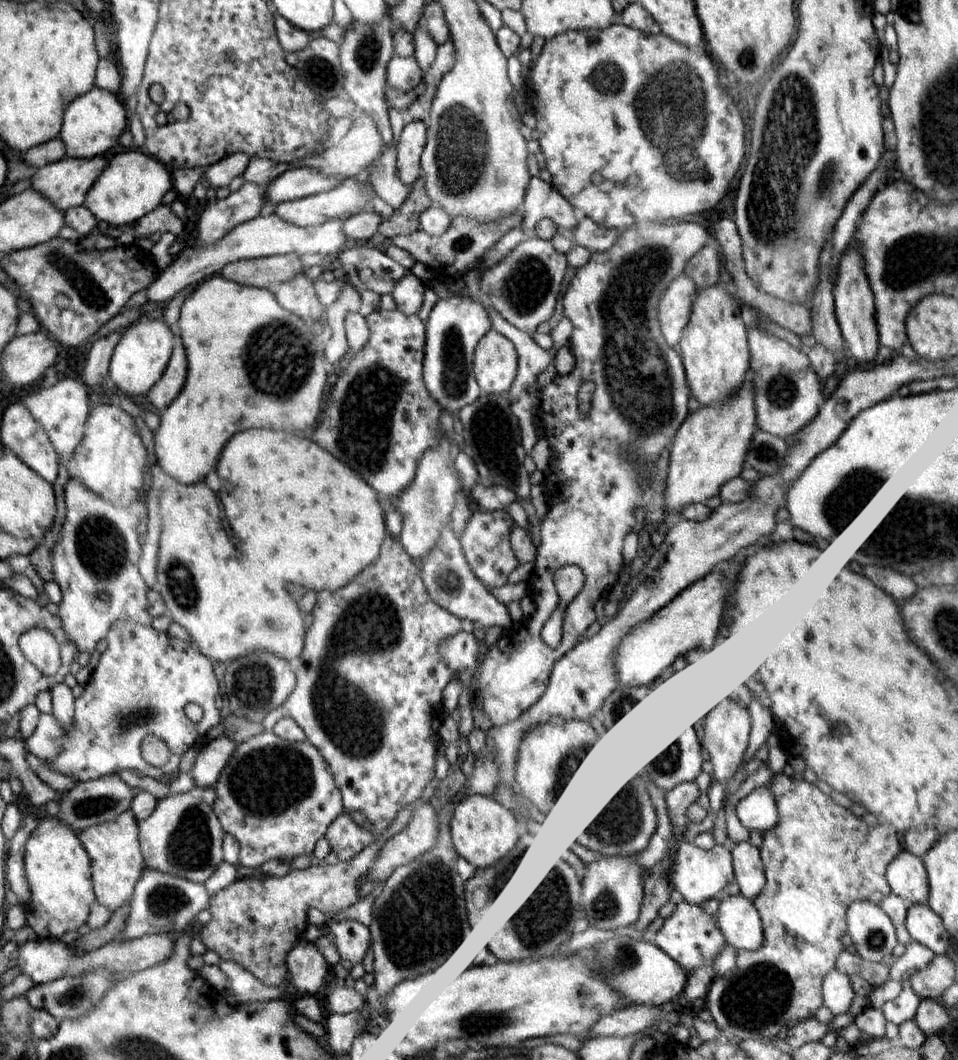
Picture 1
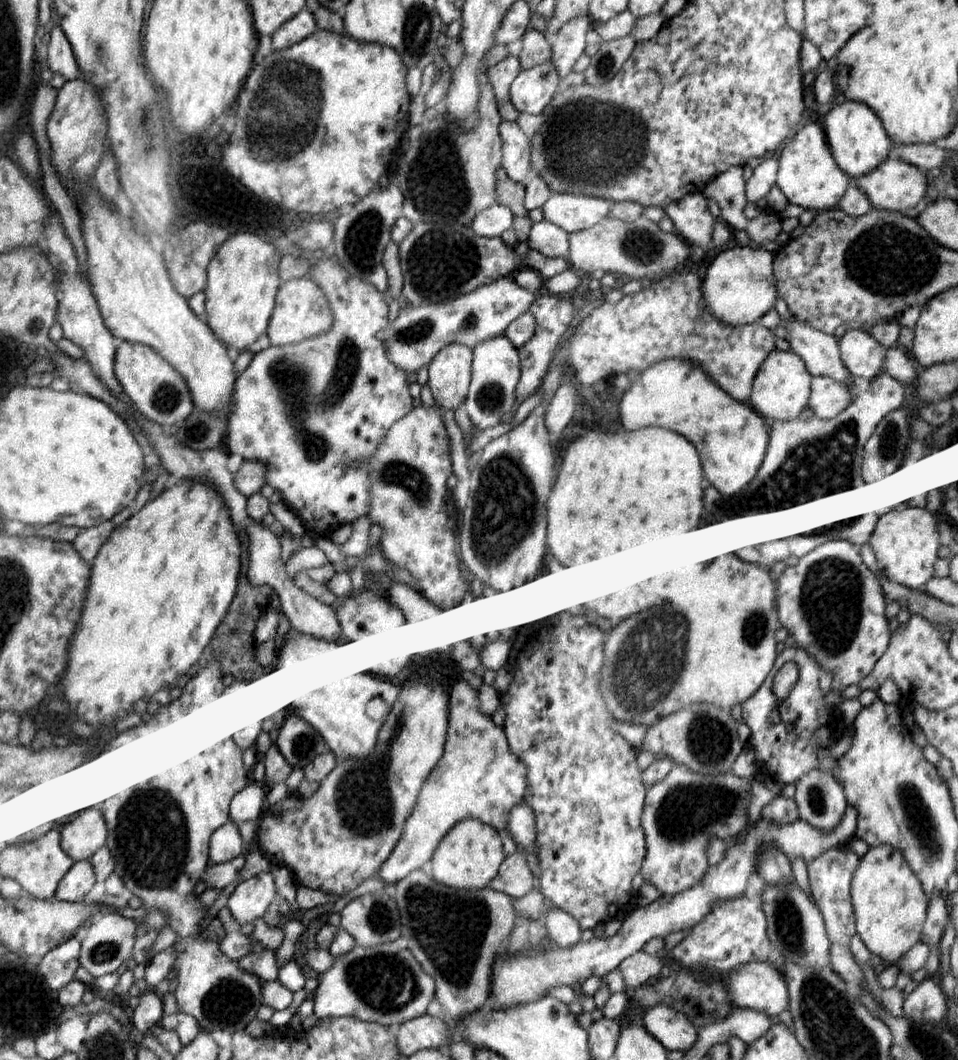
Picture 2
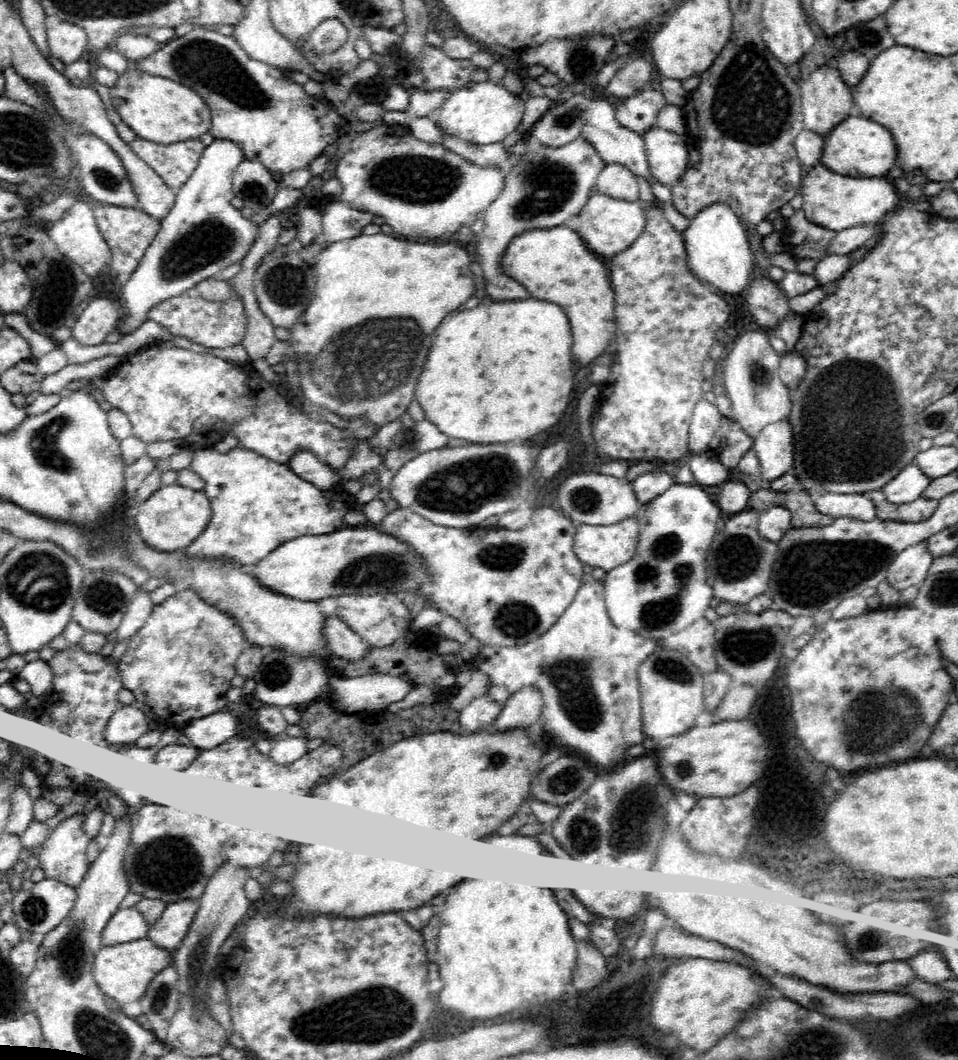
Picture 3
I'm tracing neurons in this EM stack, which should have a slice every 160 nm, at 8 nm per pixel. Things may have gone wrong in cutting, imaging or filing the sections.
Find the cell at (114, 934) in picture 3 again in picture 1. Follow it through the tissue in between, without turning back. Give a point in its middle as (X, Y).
(923, 926)

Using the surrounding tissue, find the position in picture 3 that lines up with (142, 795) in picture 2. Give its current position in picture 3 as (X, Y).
(206, 877)

